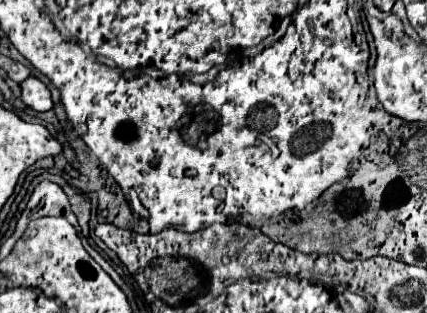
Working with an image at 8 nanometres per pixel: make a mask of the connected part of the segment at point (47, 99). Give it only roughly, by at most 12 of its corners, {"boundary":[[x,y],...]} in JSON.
{"boundary":[[27,78],[21,84],[23,102],[35,112],[53,108],[49,88]]}

